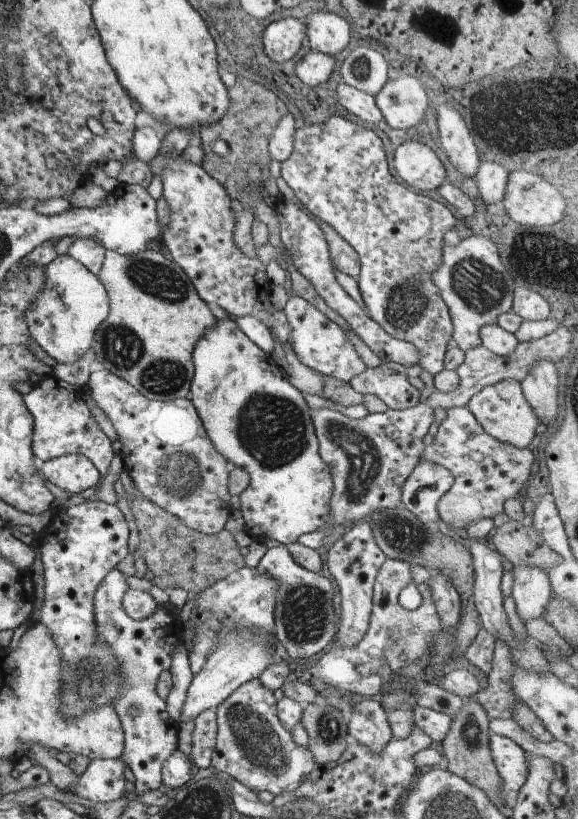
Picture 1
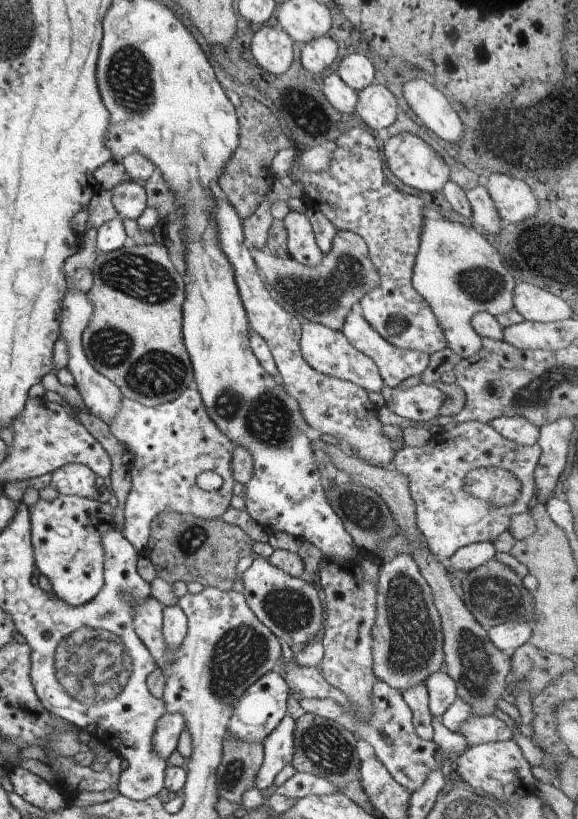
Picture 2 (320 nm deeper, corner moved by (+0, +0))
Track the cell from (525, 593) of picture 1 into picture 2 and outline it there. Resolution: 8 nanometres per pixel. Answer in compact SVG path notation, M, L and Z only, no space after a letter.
M508 621L488 629L487 635L498 650L513 652L524 643L529 642L533 634L533 626L528 624L527 621Z

